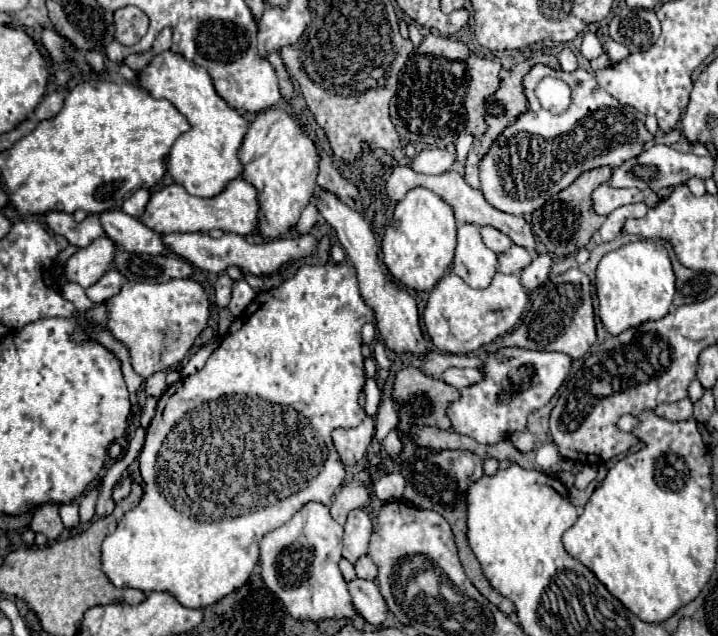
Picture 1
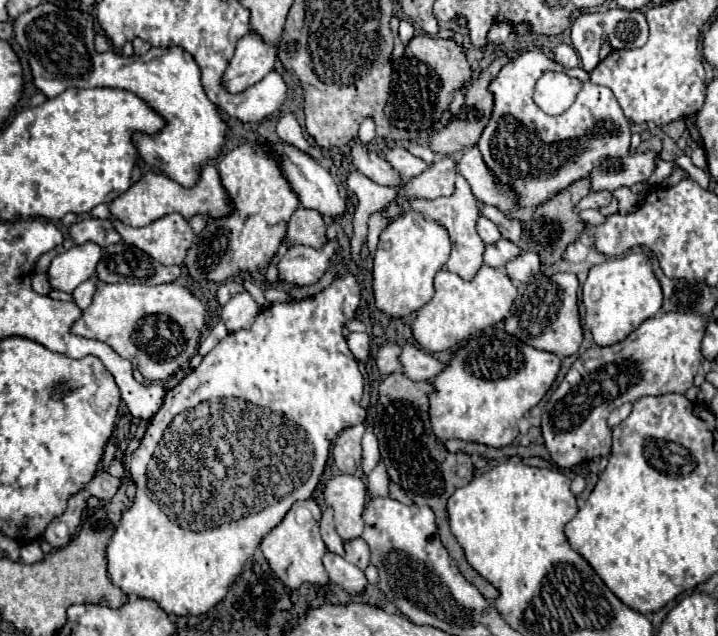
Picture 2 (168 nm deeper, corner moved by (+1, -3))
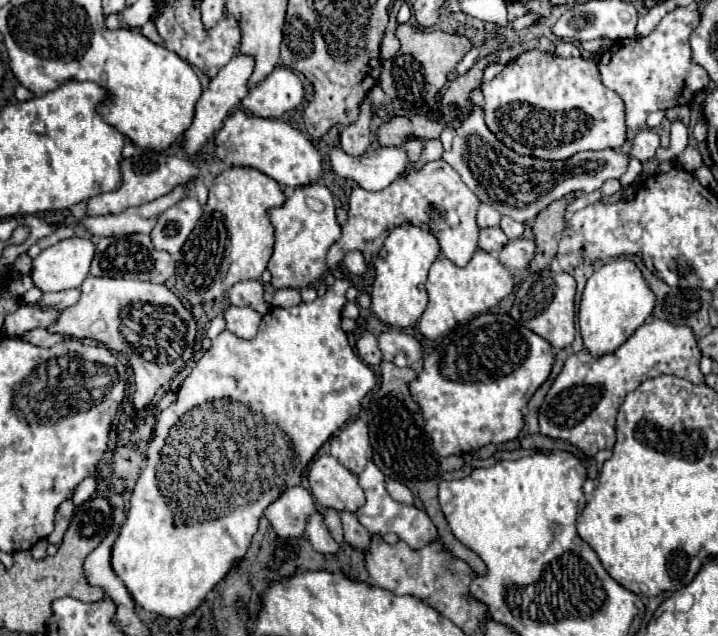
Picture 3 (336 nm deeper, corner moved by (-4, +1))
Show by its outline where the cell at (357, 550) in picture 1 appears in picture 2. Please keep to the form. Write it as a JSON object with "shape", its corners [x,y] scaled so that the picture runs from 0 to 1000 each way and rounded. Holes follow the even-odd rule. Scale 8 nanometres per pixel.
{"shape":[[[462,748],[448,770],[454,796],[465,802],[468,833],[476,849],[499,846],[507,833],[504,802],[510,789],[510,764],[499,748]]]}

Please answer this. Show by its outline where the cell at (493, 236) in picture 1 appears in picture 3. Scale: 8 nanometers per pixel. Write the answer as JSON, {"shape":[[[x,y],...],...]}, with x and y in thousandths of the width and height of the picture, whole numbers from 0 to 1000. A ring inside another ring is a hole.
{"shape":[[[678,321],[667,324],[667,333],[664,333],[667,358],[689,358],[689,355],[695,355],[695,346],[698,346],[698,336],[692,330],[687,330]]]}

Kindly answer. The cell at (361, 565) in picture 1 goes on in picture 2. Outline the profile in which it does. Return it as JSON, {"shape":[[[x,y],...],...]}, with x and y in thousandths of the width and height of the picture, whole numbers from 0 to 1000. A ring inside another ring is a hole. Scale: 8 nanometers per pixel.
{"shape":[[[490,846],[479,852],[479,877],[507,896],[515,887],[515,862],[504,846]]]}

